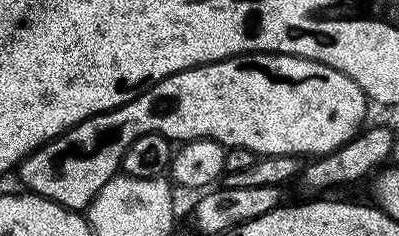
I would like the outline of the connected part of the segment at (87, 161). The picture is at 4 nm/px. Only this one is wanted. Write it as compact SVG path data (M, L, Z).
M275 53L234 55L230 59L223 59L217 63L204 63L201 67L191 67L185 71L174 73L162 81L153 83L152 86L145 89L145 91L141 91L138 97L134 97L126 105L115 107L112 111L82 121L77 127L71 127L69 131L62 133L57 139L51 139L50 142L44 143L34 153L30 153L22 160L18 168L18 174L20 174L21 181L24 182L23 190L25 192L40 195L44 199L49 199L68 208L69 211L80 213L92 202L93 197L102 189L102 185L106 185L106 181L110 181L121 170L126 157L126 149L130 149L130 145L134 145L134 141L138 141L138 137L142 137L146 133L158 133L173 141L213 139L223 143L225 148L241 147L242 149L250 149L257 157L261 155L294 155L297 157L308 155L307 157L319 157L336 151L342 145L349 143L355 135L360 134L366 123L364 114L367 113L368 107L370 108L368 96L364 94L363 89L353 79L346 77L346 73L338 73L338 69L330 69L318 61L299 59L297 55L277 55Z

